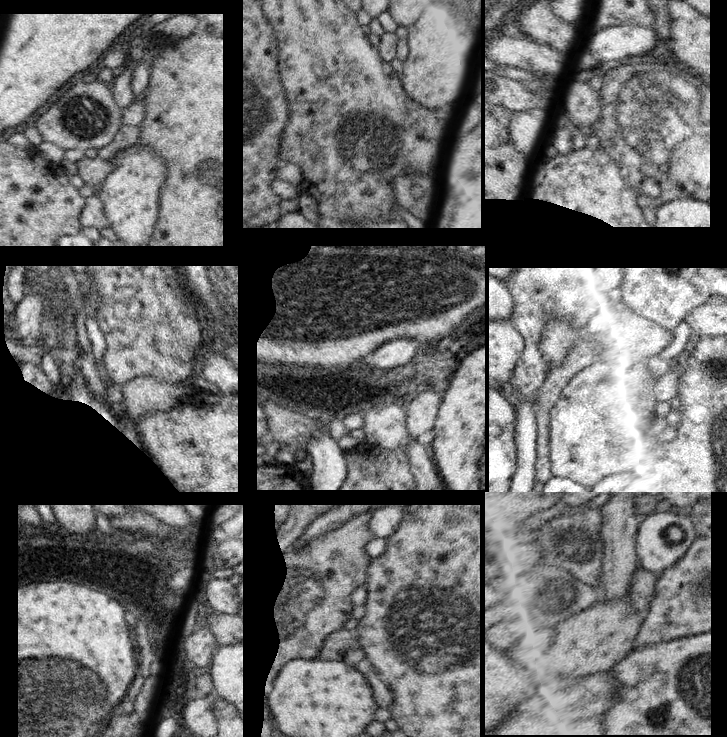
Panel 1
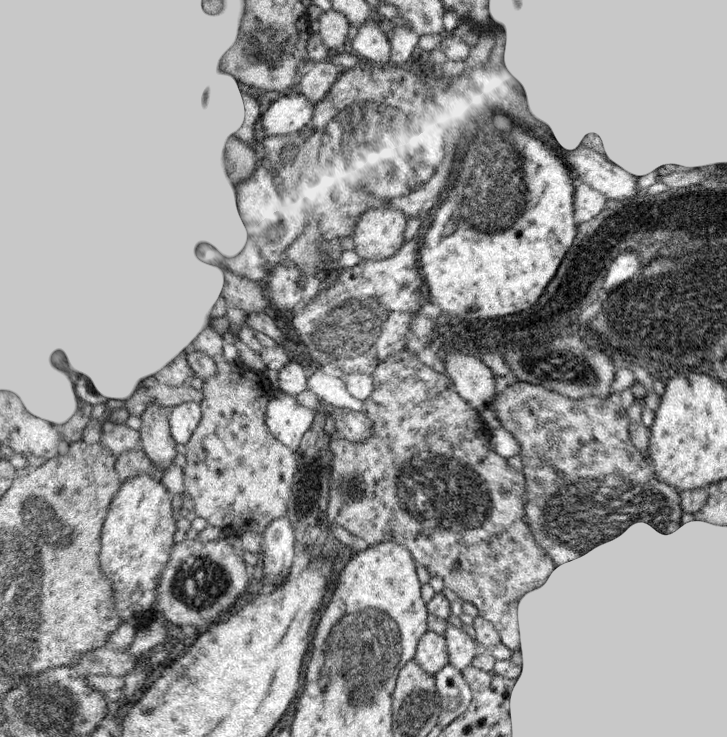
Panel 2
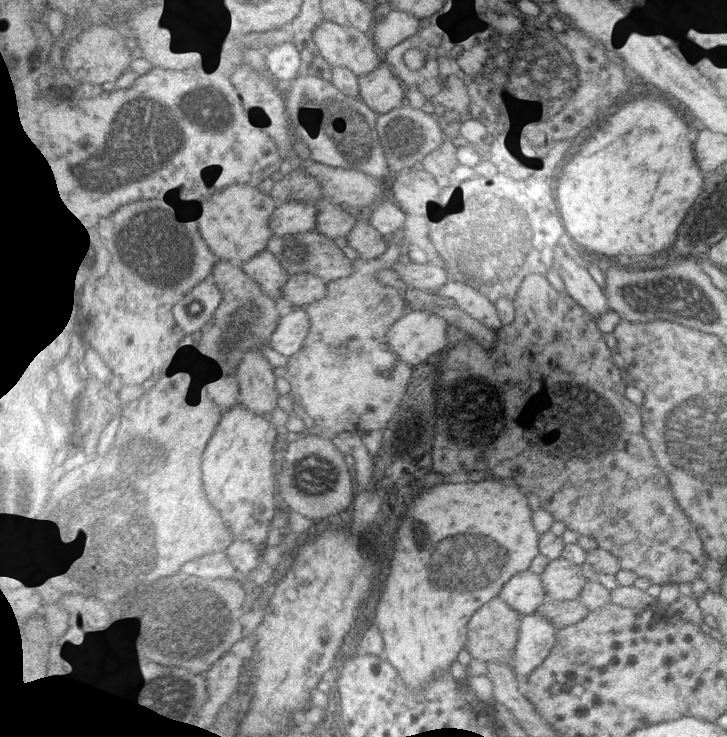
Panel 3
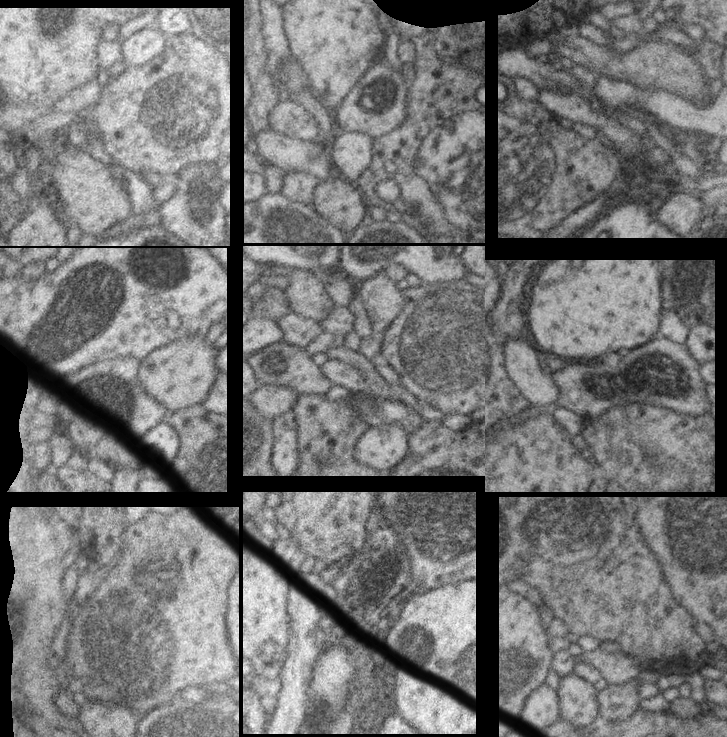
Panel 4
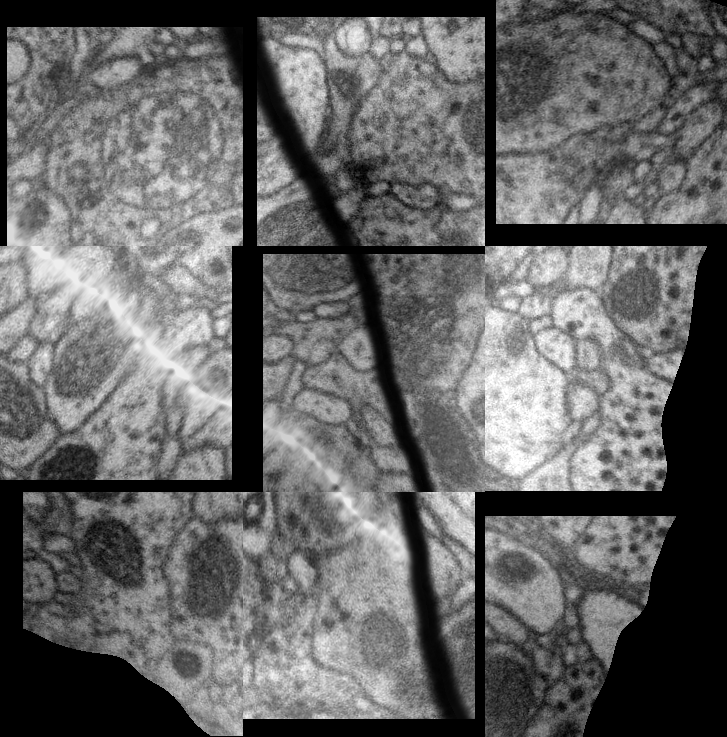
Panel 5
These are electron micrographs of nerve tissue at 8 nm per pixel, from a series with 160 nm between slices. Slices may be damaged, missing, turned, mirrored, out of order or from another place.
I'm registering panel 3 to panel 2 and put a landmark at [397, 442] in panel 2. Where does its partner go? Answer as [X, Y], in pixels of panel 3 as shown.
[536, 371]

